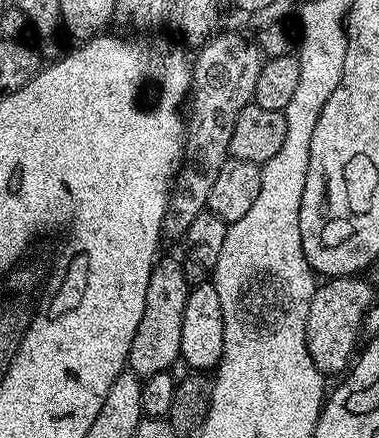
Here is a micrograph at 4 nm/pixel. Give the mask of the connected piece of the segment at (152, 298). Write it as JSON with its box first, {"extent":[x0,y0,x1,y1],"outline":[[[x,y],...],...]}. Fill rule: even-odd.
{"extent":[129,256,191,378],"outline":[[[163,256],[155,264],[148,279],[148,295],[144,295],[144,316],[140,327],[136,327],[136,339],[132,339],[129,372],[140,378],[173,370],[174,360],[182,356],[180,351],[180,330],[184,328],[184,303],[188,303],[191,287],[185,282],[184,267],[179,258]]]}

